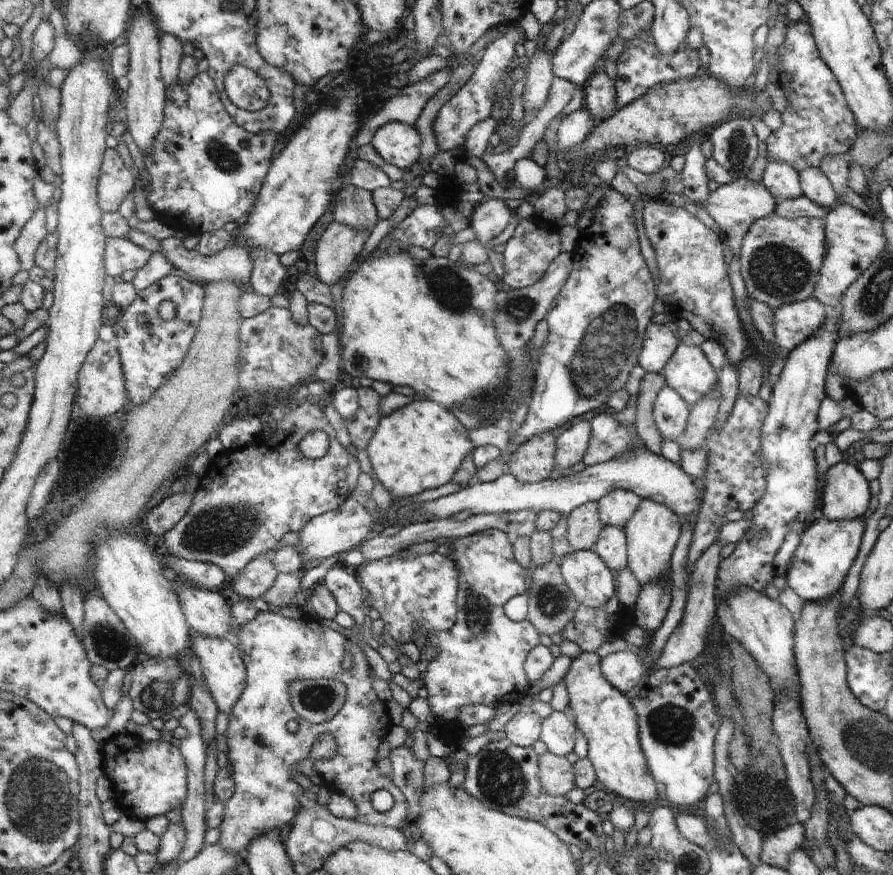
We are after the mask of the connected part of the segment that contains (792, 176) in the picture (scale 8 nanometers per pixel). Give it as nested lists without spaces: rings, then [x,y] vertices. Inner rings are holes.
[[[781,162],[765,164],[760,184],[765,186],[773,199],[795,199],[802,195],[798,174]]]

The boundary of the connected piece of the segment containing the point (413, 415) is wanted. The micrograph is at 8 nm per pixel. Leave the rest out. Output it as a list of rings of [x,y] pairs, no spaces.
[[[426,399],[413,402],[387,417],[380,420],[378,430],[367,453],[375,473],[375,477],[391,494],[394,501],[409,498],[425,490],[439,488],[454,480],[459,468],[462,468],[464,461],[476,450],[475,444],[469,438],[469,429],[463,426],[462,422],[455,417],[455,414],[442,405]]]

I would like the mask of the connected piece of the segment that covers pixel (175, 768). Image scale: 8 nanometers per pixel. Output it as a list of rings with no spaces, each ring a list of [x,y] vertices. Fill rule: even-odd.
[[[129,733],[122,736],[115,736],[113,740],[103,743],[104,746],[104,768],[106,776],[113,780],[115,788],[115,798],[123,796],[122,810],[133,808],[139,810],[137,820],[146,822],[155,816],[165,816],[171,810],[182,810],[184,803],[188,800],[188,767],[183,757],[182,750],[173,746],[165,740],[143,741]]]

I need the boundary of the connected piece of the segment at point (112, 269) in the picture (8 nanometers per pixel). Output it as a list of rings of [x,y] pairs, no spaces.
[[[108,238],[105,265],[111,277],[121,276],[127,270],[143,268],[151,258],[151,252],[126,239]]]

